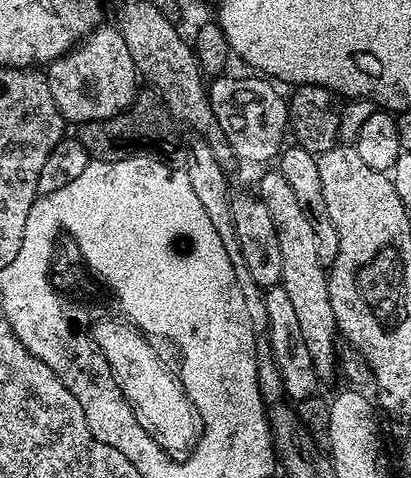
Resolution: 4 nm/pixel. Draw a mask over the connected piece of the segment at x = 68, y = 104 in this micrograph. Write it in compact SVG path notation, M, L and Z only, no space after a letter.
M105 25L95 28L63 57L51 61L45 70L46 82L52 87L52 99L56 99L63 122L75 121L75 126L81 127L87 121L114 117L125 111L140 92L138 69L132 63L132 55L128 55L128 43L124 43L117 27Z

